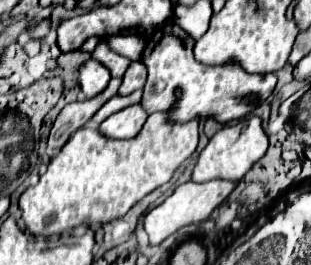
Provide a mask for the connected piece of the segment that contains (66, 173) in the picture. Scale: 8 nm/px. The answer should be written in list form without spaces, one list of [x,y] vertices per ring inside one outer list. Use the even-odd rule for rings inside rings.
[[[152,113],[152,115],[150,115],[150,117],[148,117],[148,119],[146,119],[146,123],[144,123],[144,127],[142,127],[142,129],[140,129],[140,133],[138,133],[138,135],[136,135],[136,137],[132,137],[132,139],[124,139],[124,141],[120,141],[120,139],[108,139],[108,137],[104,137],[104,135],[102,135],[102,133],[98,133],[98,131],[94,131],[94,129],[88,129],[88,127],[82,127],[82,129],[78,129],[78,131],[76,131],[76,133],[74,133],[74,135],[72,135],[72,137],[70,137],[70,139],[68,139],[68,143],[66,143],[66,145],[64,145],[64,147],[62,147],[62,149],[60,149],[60,153],[58,153],[58,155],[56,155],[56,157],[54,157],[54,159],[52,159],[52,161],[50,161],[50,163],[48,163],[48,169],[46,169],[46,173],[44,173],[44,175],[40,175],[40,181],[38,181],[38,183],[36,183],[36,185],[34,185],[34,187],[28,187],[28,189],[26,189],[26,191],[24,191],[24,193],[22,193],[22,197],[20,197],[20,199],[30,199],[30,201],[20,201],[20,211],[22,211],[22,219],[24,219],[24,223],[26,223],[26,229],[28,229],[28,231],[30,231],[30,233],[32,233],[32,235],[42,235],[42,237],[50,237],[50,235],[60,235],[60,233],[62,233],[62,234],[61,234],[61,235],[70,235],[70,234],[71,234],[71,232],[72,232],[72,231],[73,231],[73,229],[75,229],[75,228],[81,228],[81,227],[83,227],[83,226],[84,226],[84,227],[89,227],[89,228],[90,228],[90,229],[94,229],[94,244],[95,244],[95,233],[96,233],[96,231],[97,231],[97,230],[99,230],[99,229],[100,229],[100,227],[102,227],[102,225],[106,225],[106,223],[110,223],[110,221],[114,221],[114,219],[120,219],[120,217],[124,217],[124,215],[126,215],[126,213],[128,213],[128,209],[130,209],[130,207],[132,207],[132,205],[136,205],[136,203],[138,203],[138,201],[140,201],[140,199],[142,199],[142,197],[144,197],[144,195],[148,195],[148,193],[150,193],[150,191],[154,191],[154,189],[156,189],[156,187],[160,187],[160,185],[164,185],[164,183],[168,183],[168,181],[170,181],[170,177],[172,177],[172,173],[174,173],[174,171],[176,171],[176,169],[178,169],[178,165],[180,165],[180,163],[182,163],[182,161],[184,161],[184,159],[188,159],[188,157],[190,157],[190,155],[192,155],[192,153],[194,153],[194,151],[196,151],[196,145],[198,145],[198,123],[200,123],[200,119],[196,119],[196,117],[194,117],[194,119],[192,119],[192,121],[186,121],[186,123],[172,123],[172,121],[170,121],[170,119],[168,119],[168,113]]]

